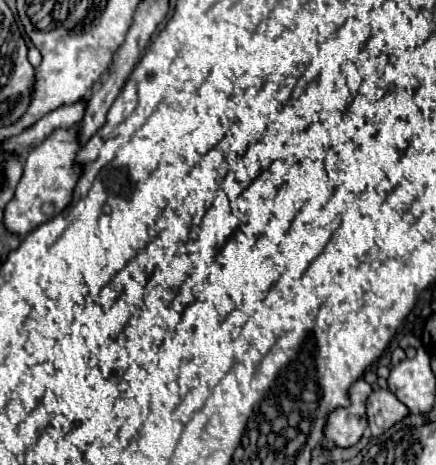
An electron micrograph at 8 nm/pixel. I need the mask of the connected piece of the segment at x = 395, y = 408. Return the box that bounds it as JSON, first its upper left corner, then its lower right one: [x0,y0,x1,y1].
[368,390,408,438]

